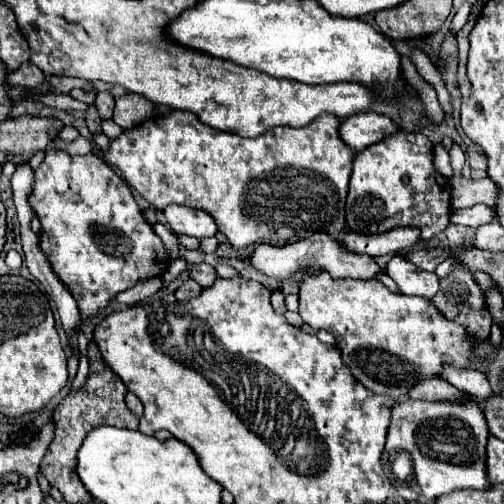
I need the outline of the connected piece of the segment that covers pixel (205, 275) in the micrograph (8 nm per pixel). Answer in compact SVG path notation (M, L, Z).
M188 264L188 274L190 274L190 278L196 280L202 288L210 286L210 284L218 278L214 266L210 266L210 264Z

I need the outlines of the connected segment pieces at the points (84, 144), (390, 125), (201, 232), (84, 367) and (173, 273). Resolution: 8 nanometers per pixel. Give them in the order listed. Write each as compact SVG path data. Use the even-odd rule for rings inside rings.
M76 138L74 142L62 142L62 140L54 140L54 146L56 148L64 148L68 150L72 156L82 156L82 154L90 154L92 152L92 144L86 140L86 138Z
M374 112L352 114L340 122L338 134L346 146L360 152L362 148L382 140L386 134L394 134L398 126L388 118Z
M174 204L174 206L166 206L164 216L166 216L174 234L208 238L208 236L214 236L218 232L216 222L210 218L210 214L206 214L202 210Z
M82 356L82 358L80 358L80 366L78 366L78 374L76 374L74 384L72 384L72 390L78 390L78 388L84 384L86 376L88 376L88 358Z
M182 258L174 260L174 262L166 268L166 272L160 276L162 282L164 282L164 286L168 286L172 280L176 280L176 278L184 272L184 268L186 268L186 260L182 260Z

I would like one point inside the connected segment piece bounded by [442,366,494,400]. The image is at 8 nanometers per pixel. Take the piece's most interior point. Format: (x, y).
(473, 381)

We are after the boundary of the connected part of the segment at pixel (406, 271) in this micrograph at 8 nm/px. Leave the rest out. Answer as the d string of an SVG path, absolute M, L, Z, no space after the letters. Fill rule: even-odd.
M394 256L386 264L386 274L398 284L400 292L406 296L432 298L438 292L438 276L434 272L420 270L402 256Z

